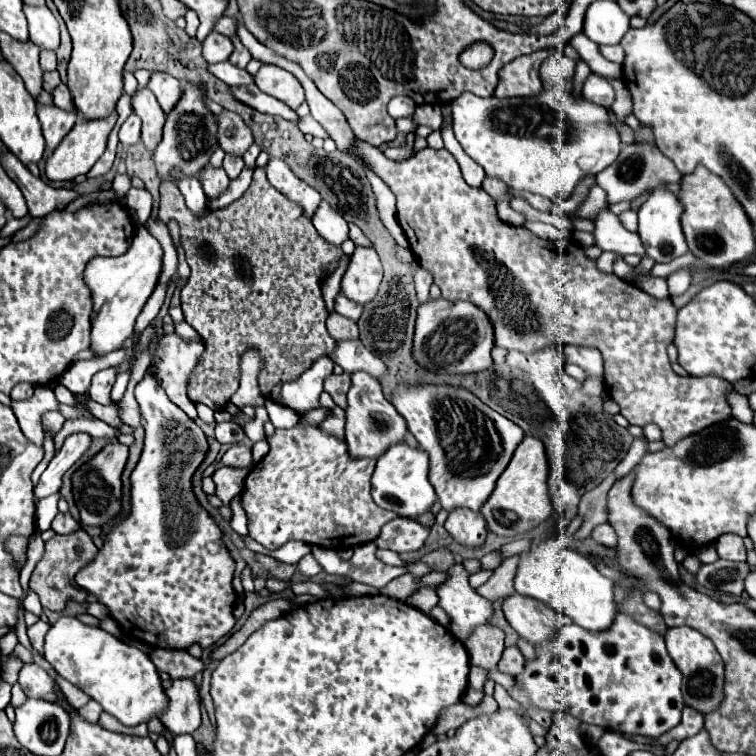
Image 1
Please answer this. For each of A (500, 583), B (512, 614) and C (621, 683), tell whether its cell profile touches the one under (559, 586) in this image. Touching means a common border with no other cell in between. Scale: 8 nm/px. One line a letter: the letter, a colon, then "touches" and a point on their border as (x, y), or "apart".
A: touches (516, 574)
B: touches (545, 603)
C: touches (595, 632)

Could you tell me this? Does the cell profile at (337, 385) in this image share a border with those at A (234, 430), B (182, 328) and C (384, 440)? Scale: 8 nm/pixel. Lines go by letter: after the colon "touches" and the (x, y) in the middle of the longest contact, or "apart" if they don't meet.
A: apart
B: apart
C: touches (347, 391)

